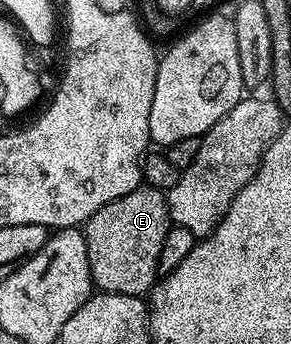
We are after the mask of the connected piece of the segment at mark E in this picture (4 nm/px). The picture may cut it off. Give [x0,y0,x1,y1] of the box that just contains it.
[85,184,168,298]

